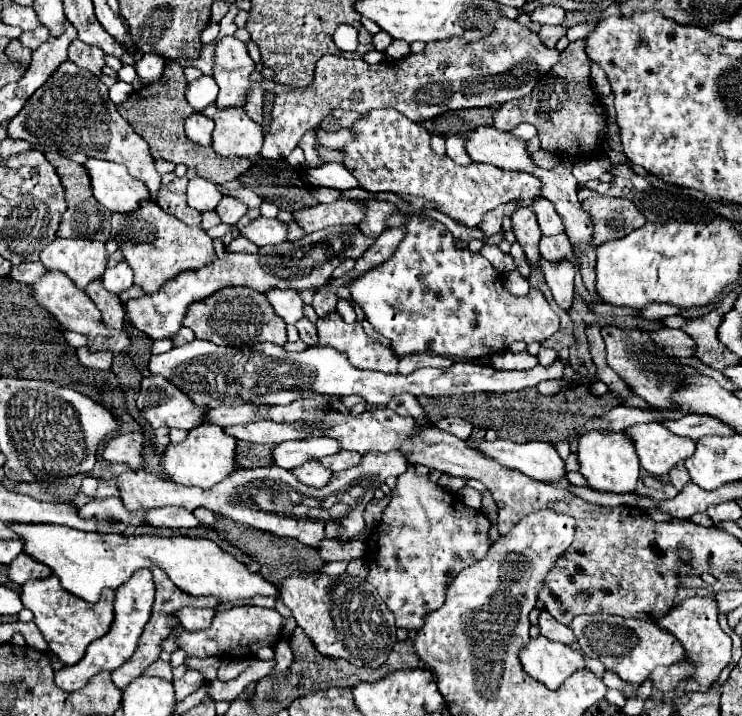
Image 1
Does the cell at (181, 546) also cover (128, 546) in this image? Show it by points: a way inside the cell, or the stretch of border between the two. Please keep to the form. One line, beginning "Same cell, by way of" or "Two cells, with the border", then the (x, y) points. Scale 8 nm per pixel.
Same cell, by way of (155, 544)

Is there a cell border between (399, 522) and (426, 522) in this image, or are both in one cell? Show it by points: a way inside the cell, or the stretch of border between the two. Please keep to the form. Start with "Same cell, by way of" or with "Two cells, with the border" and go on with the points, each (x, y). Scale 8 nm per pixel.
Same cell, by way of (411, 522)

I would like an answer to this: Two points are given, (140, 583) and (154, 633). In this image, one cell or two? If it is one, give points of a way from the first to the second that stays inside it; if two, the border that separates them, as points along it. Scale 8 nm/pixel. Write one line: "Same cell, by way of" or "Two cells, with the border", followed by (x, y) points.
Two cells, with the border (111, 674), (132, 658), (132, 655), (136, 652), (141, 634), (149, 623), (156, 594), (156, 586), (151, 570)

